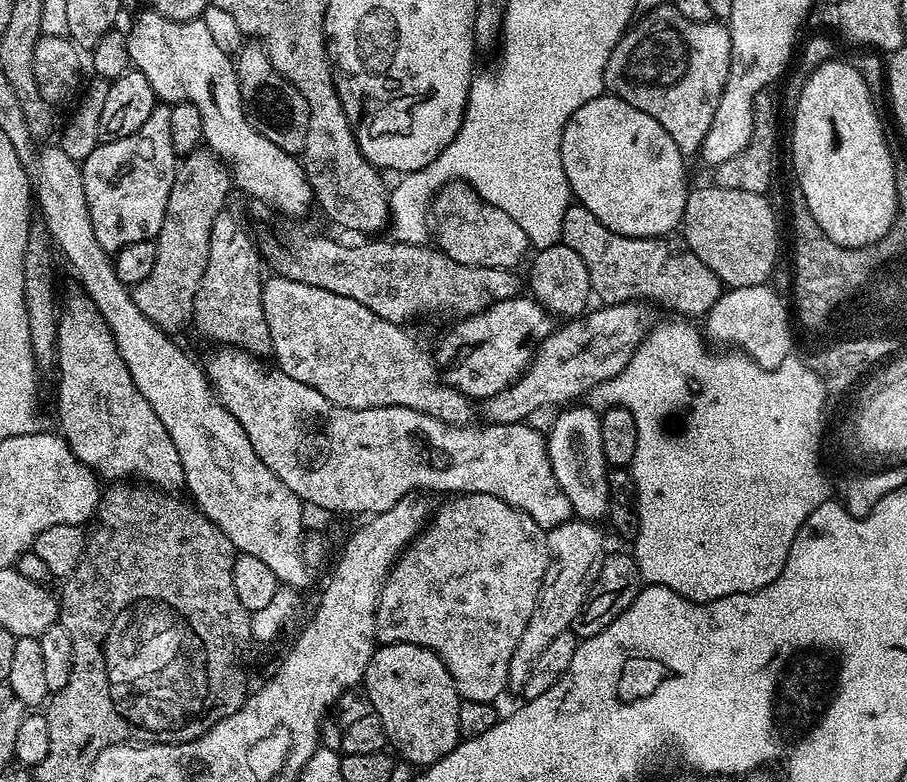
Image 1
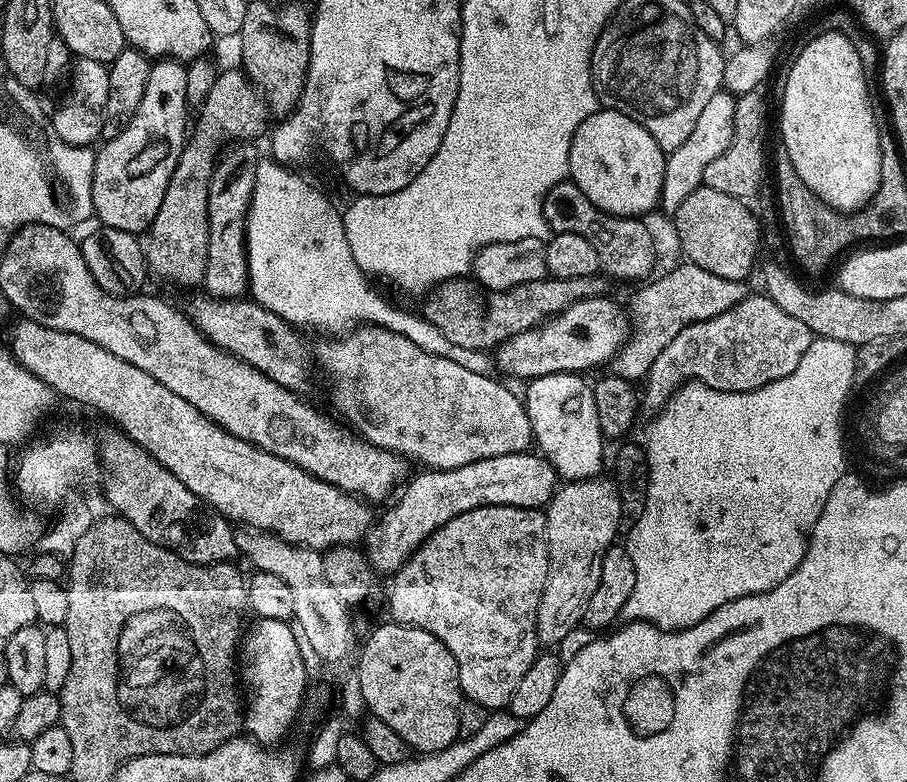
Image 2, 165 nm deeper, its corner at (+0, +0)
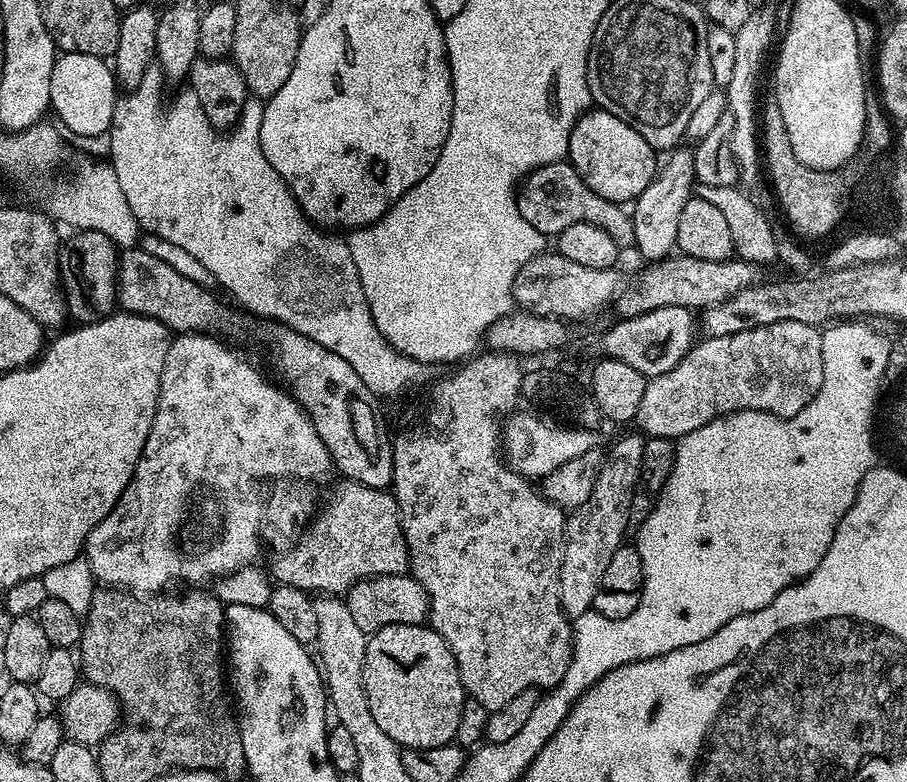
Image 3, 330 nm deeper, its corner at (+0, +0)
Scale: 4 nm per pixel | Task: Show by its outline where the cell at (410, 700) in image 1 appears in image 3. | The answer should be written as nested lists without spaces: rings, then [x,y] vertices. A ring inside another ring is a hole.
[[[391,624],[385,628],[379,628],[379,630],[368,636],[368,645],[364,655],[364,693],[370,702],[370,714],[374,714],[374,722],[378,722],[378,726],[382,726],[384,733],[395,744],[399,744],[401,749],[433,748],[434,746],[442,746],[443,744],[450,744],[455,741],[456,731],[458,730],[458,717],[462,714],[462,706],[466,699],[464,683],[460,681],[458,666],[450,646],[446,646],[444,639],[430,626],[425,626],[424,624]]]

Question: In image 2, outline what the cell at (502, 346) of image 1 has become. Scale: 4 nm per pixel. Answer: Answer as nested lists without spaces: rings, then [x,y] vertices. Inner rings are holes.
[[[611,295],[591,296],[579,300],[564,312],[551,316],[537,328],[516,334],[494,352],[494,364],[504,371],[505,377],[517,376],[525,382],[542,375],[562,374],[563,372],[588,374],[599,364],[607,365],[628,341],[630,316],[610,298]]]

